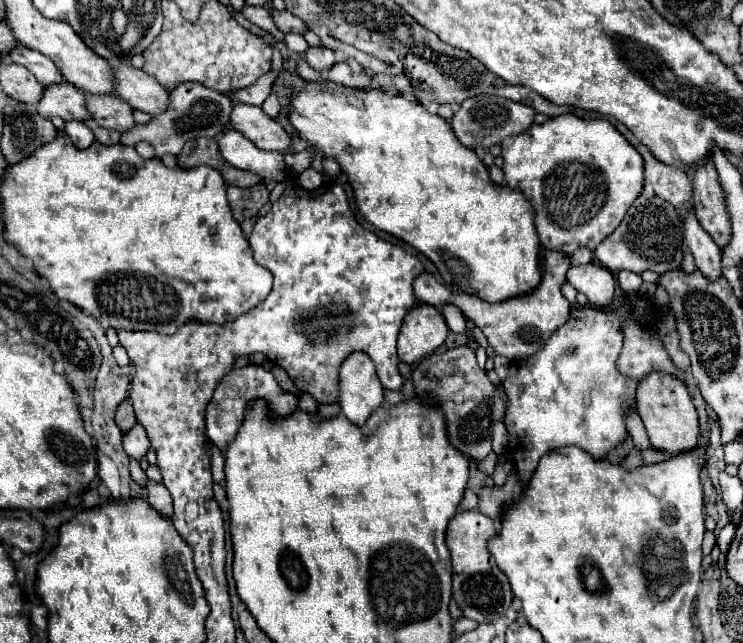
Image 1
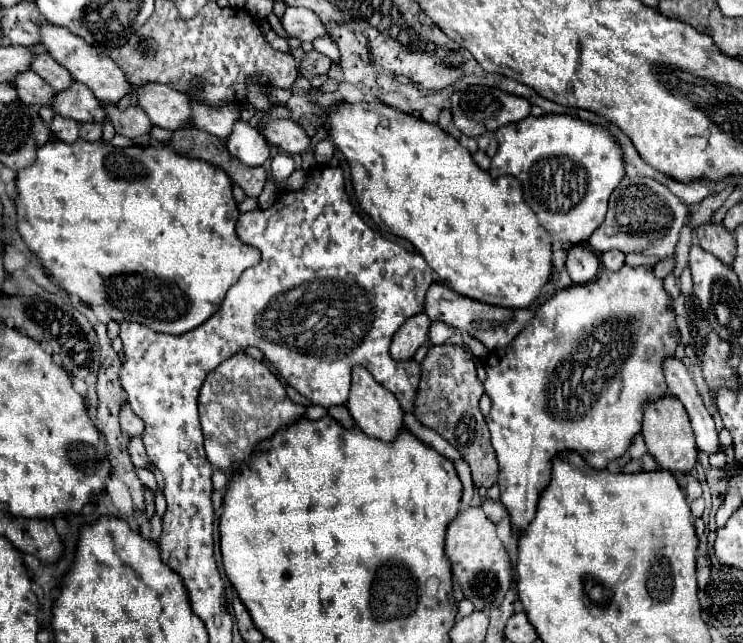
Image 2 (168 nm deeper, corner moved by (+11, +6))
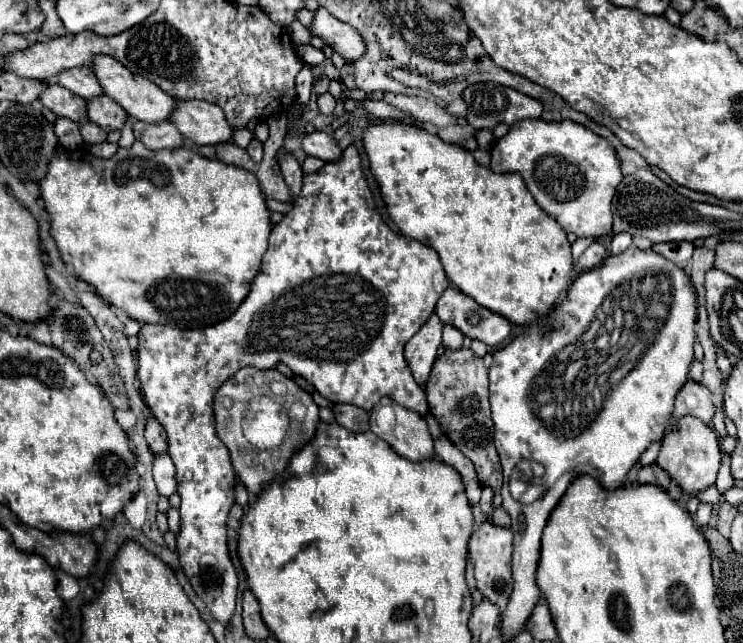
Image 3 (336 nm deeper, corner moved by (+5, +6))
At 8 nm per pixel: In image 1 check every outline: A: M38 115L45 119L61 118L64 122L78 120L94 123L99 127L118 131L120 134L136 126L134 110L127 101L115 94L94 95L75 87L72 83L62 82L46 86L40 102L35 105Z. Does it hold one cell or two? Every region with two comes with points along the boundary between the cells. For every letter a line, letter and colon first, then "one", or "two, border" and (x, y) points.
A: two, border (86, 93), (86, 107), (92, 121)

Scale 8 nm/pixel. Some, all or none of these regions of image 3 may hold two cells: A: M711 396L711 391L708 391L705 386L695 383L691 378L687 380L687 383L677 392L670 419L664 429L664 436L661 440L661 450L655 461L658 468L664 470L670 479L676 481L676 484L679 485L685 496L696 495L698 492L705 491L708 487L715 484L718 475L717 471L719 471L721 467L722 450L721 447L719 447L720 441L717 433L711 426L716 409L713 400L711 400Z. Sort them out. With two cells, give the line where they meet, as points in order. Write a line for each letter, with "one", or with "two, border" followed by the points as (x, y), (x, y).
A: two, border (710, 425), (695, 416), (686, 415), (681, 416), (674, 423), (673, 428), (664, 434)

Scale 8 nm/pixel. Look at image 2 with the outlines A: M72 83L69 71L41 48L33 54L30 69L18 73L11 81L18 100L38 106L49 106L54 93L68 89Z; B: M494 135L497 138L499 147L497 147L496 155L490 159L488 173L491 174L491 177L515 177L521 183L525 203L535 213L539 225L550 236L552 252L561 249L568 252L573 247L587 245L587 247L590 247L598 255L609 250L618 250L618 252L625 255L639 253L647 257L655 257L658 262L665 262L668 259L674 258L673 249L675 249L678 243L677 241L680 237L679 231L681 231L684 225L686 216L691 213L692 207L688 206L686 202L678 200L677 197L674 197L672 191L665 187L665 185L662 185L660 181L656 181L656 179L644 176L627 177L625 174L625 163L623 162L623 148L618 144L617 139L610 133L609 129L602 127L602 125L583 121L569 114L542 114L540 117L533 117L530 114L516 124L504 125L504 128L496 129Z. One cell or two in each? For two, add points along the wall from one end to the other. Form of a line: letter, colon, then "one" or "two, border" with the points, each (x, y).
A: two, border (30, 69), (34, 70), (55, 91)
B: two, border (625, 176), (610, 193), (604, 218), (588, 236), (587, 244)

